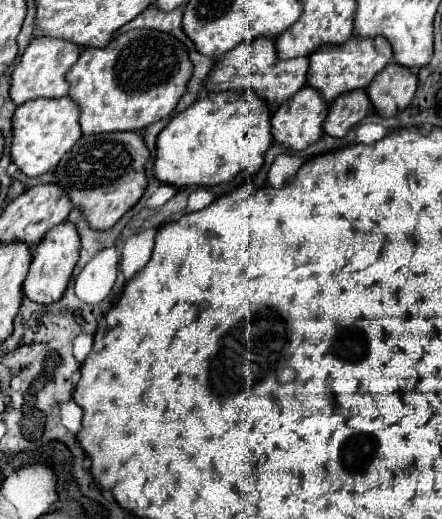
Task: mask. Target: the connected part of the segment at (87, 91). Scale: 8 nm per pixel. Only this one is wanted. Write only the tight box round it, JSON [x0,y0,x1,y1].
[67,31,193,135]

